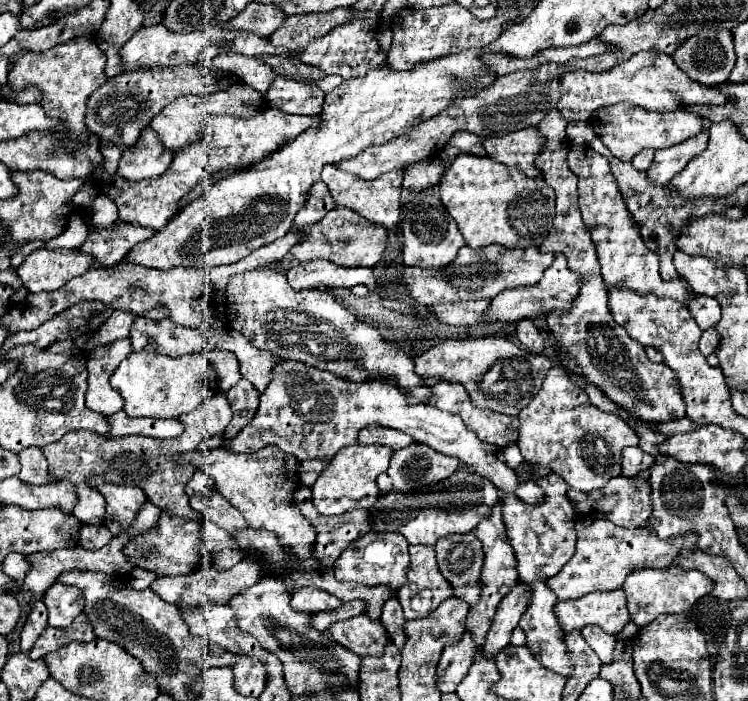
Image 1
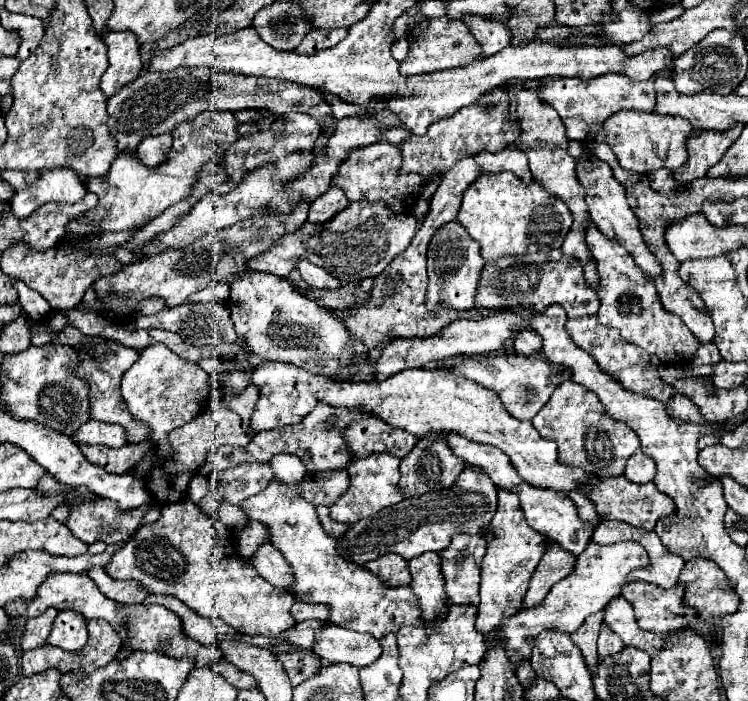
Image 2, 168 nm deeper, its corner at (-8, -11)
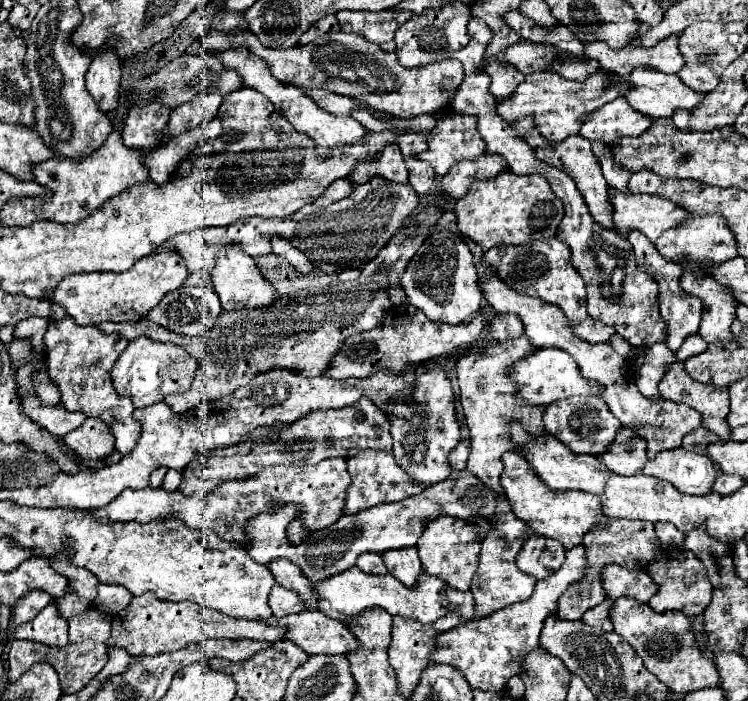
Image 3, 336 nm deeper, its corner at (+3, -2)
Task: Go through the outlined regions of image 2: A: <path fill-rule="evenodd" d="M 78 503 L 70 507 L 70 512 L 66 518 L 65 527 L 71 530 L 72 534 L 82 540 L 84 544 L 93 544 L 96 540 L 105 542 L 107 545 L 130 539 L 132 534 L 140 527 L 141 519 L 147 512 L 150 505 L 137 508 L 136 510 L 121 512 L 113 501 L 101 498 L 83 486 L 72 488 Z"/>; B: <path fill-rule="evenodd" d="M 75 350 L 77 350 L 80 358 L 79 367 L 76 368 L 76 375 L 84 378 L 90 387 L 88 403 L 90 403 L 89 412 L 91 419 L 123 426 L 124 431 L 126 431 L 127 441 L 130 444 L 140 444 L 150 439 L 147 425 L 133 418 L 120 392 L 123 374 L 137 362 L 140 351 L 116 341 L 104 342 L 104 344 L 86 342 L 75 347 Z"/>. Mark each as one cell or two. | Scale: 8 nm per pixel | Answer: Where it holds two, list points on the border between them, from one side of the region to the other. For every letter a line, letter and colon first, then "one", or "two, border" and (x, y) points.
A: one
B: one

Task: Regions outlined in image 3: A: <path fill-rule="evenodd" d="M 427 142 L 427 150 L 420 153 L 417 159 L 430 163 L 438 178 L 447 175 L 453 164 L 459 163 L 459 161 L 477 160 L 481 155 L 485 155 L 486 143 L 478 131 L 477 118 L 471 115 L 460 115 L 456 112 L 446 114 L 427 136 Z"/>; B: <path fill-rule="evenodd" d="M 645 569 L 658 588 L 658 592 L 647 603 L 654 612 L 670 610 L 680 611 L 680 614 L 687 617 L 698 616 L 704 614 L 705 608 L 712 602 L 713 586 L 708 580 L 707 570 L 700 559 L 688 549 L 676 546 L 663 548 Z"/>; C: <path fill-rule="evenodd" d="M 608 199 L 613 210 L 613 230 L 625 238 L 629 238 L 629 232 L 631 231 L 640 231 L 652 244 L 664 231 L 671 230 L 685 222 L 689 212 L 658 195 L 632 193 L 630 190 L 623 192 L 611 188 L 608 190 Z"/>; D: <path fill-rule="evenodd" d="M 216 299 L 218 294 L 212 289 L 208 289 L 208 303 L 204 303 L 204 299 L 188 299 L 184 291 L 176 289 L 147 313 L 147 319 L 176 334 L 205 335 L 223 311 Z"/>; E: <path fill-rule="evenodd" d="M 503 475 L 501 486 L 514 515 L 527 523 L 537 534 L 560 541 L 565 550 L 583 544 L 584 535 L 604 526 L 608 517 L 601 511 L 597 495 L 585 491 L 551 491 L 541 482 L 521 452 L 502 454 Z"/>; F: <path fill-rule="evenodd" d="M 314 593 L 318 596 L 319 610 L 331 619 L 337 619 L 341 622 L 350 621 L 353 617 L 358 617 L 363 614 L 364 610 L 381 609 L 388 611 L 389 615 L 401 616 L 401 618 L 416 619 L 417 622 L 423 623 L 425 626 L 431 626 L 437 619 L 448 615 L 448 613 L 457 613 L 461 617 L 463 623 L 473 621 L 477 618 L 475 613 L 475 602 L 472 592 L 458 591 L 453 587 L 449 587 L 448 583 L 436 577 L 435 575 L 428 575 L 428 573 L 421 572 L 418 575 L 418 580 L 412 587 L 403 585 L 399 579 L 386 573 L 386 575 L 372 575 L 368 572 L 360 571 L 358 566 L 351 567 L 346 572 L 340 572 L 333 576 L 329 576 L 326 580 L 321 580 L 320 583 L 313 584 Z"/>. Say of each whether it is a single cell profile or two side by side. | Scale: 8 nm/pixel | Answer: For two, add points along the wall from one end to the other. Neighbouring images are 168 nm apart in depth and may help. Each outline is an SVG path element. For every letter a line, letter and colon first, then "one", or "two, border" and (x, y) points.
A: one
B: one
C: one
D: one
E: one
F: one

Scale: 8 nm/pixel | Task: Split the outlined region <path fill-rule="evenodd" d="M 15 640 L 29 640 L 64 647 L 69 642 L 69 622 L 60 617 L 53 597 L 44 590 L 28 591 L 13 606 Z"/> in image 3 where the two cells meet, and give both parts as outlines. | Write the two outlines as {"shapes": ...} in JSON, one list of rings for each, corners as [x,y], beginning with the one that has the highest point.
{"shapes":[[[[28,591],[28,594],[22,595],[19,602],[13,606],[12,620],[14,624],[20,626],[28,623],[28,621],[32,621],[49,603],[53,603],[53,597],[46,591]]],[[[54,602],[49,603],[35,619],[16,626],[13,637],[15,640],[35,641],[47,647],[64,647],[69,642],[69,622],[60,617]]]]}

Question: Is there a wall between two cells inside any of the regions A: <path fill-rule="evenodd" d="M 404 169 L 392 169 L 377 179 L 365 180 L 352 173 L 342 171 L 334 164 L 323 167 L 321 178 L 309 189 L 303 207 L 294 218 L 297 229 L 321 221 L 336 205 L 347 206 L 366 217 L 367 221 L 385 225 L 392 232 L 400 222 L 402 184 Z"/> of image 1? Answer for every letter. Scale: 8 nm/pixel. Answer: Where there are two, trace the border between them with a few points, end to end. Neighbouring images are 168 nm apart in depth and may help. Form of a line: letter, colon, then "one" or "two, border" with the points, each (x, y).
A: two, border (321, 178), (328, 188), (335, 205)

